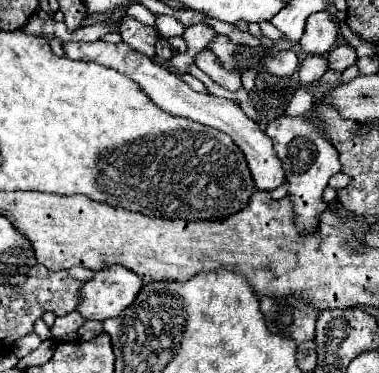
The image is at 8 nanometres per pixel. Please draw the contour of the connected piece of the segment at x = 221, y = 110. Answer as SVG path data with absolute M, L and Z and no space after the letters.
M98 40L98 42L68 42L68 44L62 44L62 48L64 48L66 56L72 58L72 60L90 60L90 62L114 68L120 74L132 78L144 92L148 92L152 102L158 108L162 108L164 112L174 114L174 116L190 118L194 122L206 124L210 128L216 128L216 130L228 134L234 140L234 144L244 152L246 162L248 162L250 172L252 172L252 178L254 178L254 184L256 184L258 190L268 190L270 192L284 182L284 170L282 170L282 164L280 164L274 148L272 148L272 142L258 128L258 124L244 114L244 110L240 108L238 102L218 98L218 96L212 96L212 94L194 92L182 78L174 76L172 72L168 72L162 66L152 64L152 60L148 56L140 54L138 50L128 46L126 42L120 42L120 44L108 44L108 42L102 42L102 40Z

